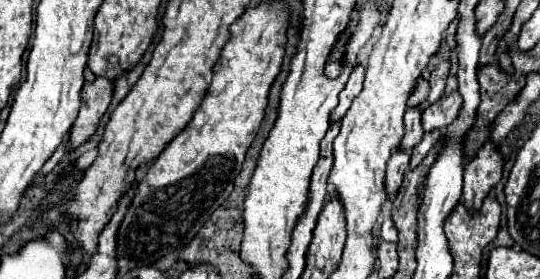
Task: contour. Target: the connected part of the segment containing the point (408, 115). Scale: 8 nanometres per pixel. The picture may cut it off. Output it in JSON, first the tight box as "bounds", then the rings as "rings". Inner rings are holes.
{"bounds":[401,108,423,150],"rings":[[[409,108],[405,112],[405,134],[403,134],[403,142],[401,142],[401,150],[411,150],[423,136],[423,128],[421,128],[421,112],[417,108]]]}

